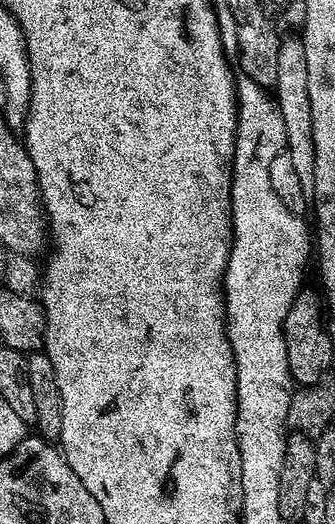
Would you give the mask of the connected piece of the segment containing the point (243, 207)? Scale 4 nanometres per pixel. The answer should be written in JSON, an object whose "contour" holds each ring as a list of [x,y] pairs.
{"contour":[[[241,76],[236,79],[235,93],[237,95],[237,135],[233,145],[233,165],[229,180],[229,204],[233,212],[233,247],[229,253],[229,268],[223,279],[223,305],[229,331],[229,343],[235,356],[237,365],[237,447],[241,453],[241,467],[245,474],[278,474],[285,464],[285,440],[287,437],[287,408],[291,397],[291,379],[289,376],[289,361],[287,360],[287,348],[285,347],[285,333],[282,324],[287,320],[287,312],[295,300],[298,290],[302,289],[301,273],[305,270],[305,261],[311,258],[311,230],[305,227],[305,218],[302,215],[291,212],[279,196],[275,196],[275,188],[271,188],[271,160],[279,156],[285,150],[285,125],[283,116],[277,110],[274,95],[266,87],[258,84],[255,80]]]}

